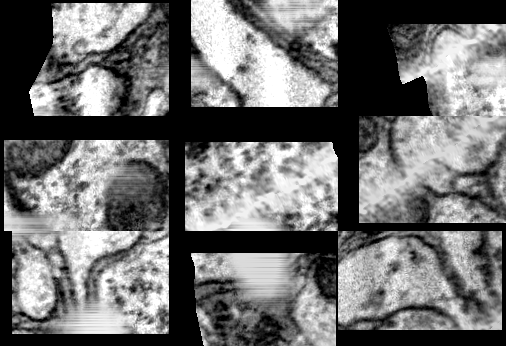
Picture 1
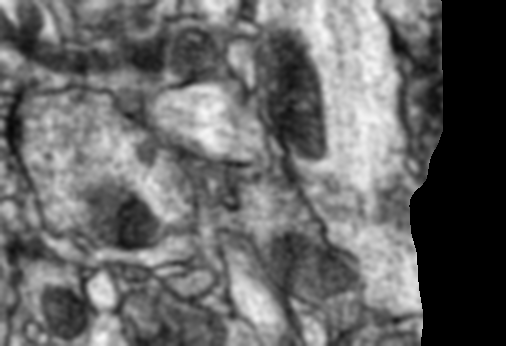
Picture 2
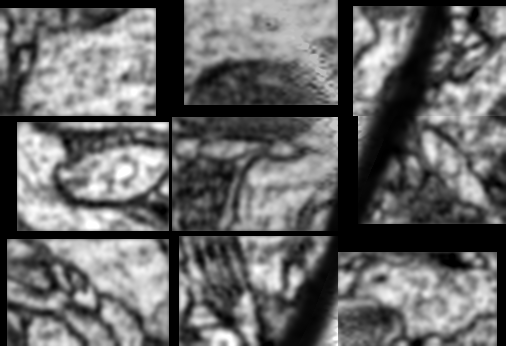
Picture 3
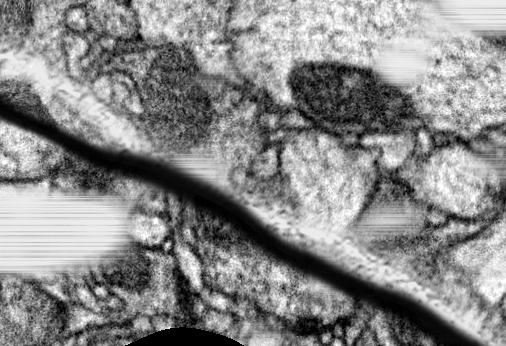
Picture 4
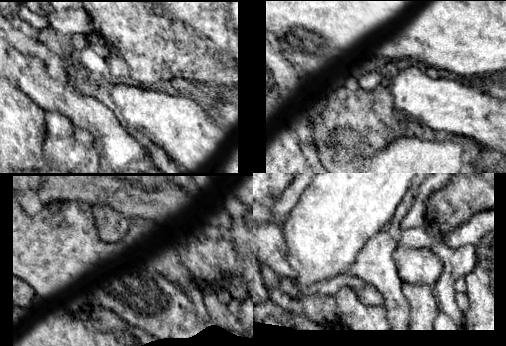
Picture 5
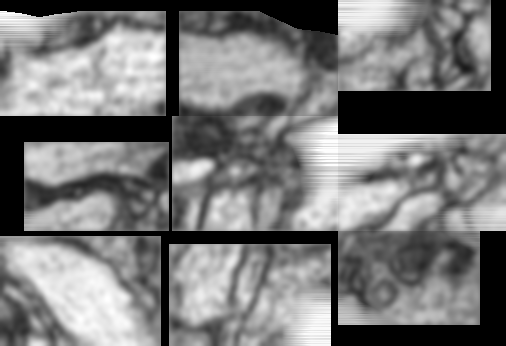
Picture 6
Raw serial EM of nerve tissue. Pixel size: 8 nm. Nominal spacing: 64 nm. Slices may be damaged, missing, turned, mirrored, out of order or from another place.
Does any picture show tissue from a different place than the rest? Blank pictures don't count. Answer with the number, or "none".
1

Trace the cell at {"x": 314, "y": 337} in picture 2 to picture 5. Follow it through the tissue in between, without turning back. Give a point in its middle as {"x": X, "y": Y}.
{"x": 76, "y": 21}

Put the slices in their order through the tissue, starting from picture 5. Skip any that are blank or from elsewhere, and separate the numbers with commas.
5, 6, 3, 2, 4

